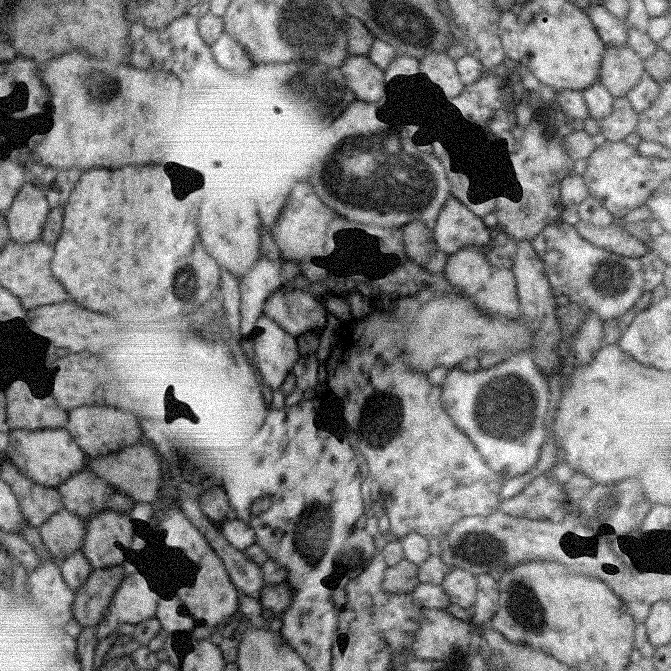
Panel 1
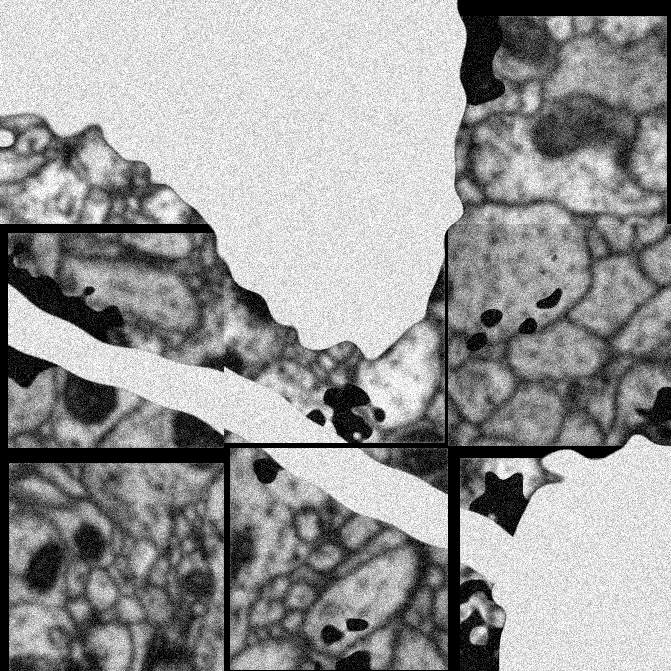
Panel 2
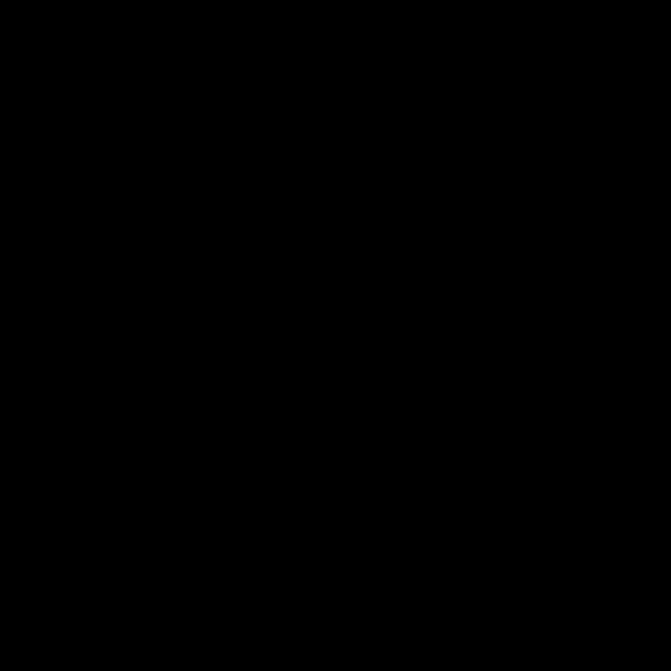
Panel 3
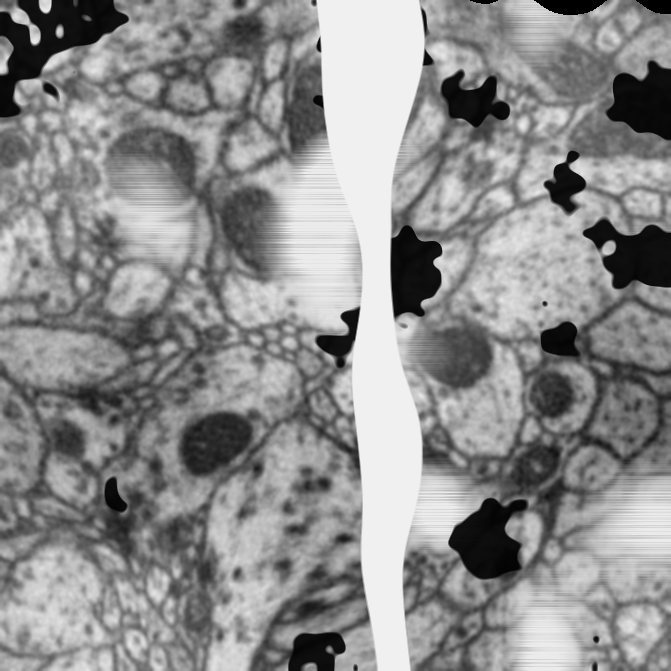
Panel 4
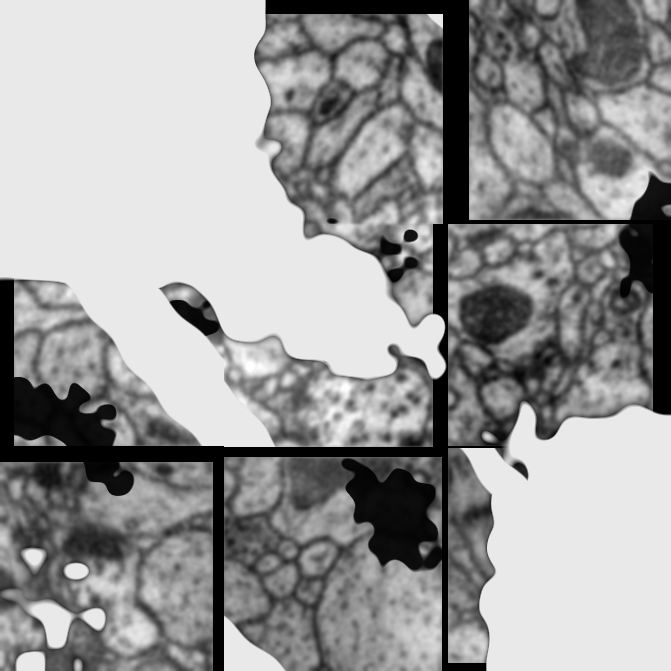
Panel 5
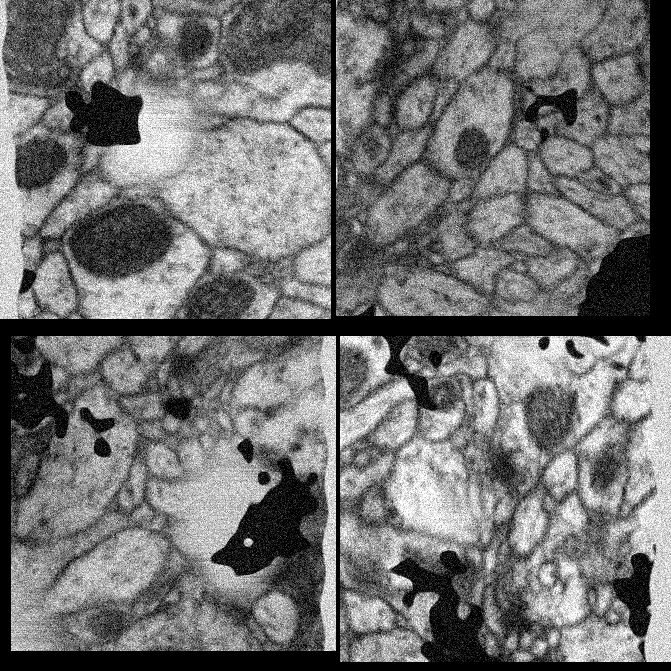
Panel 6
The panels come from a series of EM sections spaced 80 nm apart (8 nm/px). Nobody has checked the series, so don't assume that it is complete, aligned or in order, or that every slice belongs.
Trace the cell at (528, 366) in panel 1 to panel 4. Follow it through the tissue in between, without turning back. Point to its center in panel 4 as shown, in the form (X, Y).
(81, 431)

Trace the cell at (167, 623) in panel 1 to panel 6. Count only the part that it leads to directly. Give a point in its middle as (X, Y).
(505, 176)

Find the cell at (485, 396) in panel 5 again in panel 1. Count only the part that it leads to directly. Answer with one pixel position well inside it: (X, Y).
(494, 293)

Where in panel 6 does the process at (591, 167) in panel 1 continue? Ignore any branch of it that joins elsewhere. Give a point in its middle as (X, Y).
(398, 425)

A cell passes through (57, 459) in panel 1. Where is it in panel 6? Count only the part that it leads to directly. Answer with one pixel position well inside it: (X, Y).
(614, 81)

